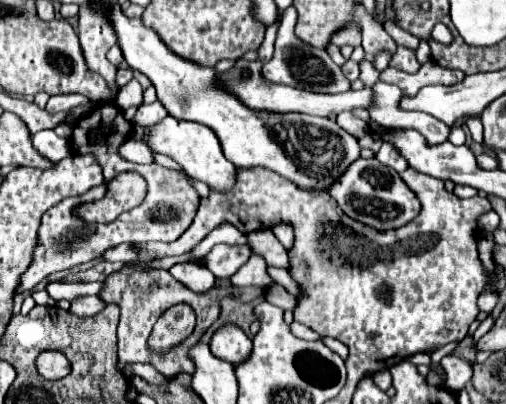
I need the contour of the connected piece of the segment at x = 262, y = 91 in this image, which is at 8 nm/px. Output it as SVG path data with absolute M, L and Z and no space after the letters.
M279 20L267 28L265 32L265 40L261 42L261 46L257 48L257 60L245 60L239 58L235 60L235 66L227 72L221 72L221 80L219 86L225 92L231 92L235 98L241 100L241 104L245 104L249 110L267 110L267 112L301 112L301 114L311 114L311 116L329 116L331 112L339 114L343 110L353 110L357 106L367 108L371 102L371 90L349 90L349 92L341 92L341 94L323 94L315 92L305 92L305 90L297 90L291 86L283 86L283 84L271 84L269 80L263 80L261 76L261 66L263 62L267 62L271 58L273 52L273 42L275 42L275 28L279 26Z

